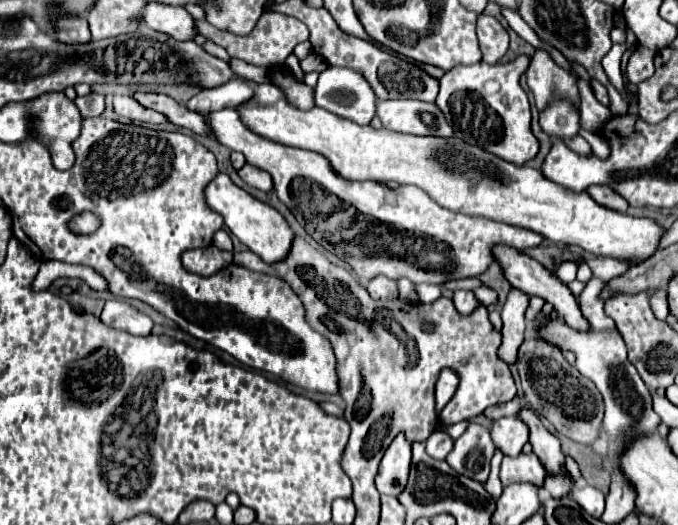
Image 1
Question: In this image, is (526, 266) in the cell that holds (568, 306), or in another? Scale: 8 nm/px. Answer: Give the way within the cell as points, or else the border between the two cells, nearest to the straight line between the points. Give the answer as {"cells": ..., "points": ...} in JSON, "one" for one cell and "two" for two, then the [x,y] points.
{"cells":"one","points":[[533,283]]}

